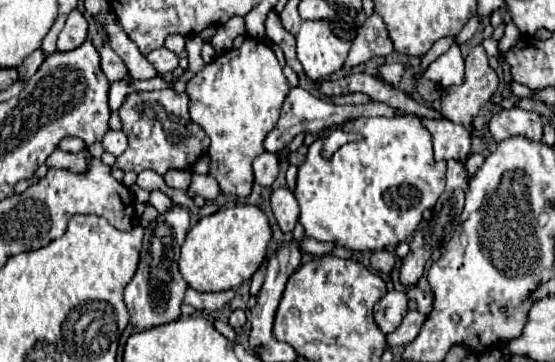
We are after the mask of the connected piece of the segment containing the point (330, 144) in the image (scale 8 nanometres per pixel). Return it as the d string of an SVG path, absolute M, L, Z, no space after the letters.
M342 129L332 131L332 133L328 133L328 135L326 135L326 141L324 141L324 155L326 155L326 157L330 157L338 147L342 147L342 145L344 145L344 143L348 143L348 141L356 141L356 139L360 139L360 135L344 133Z

